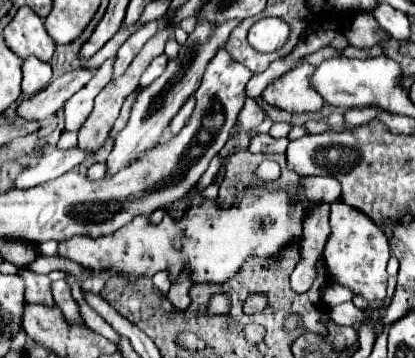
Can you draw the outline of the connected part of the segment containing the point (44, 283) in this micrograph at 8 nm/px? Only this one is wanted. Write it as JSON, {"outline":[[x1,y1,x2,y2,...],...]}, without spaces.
{"outline":[[23,270,21,278,25,280,25,302,43,302,43,306,55,306,49,290,51,280,47,276]]}

